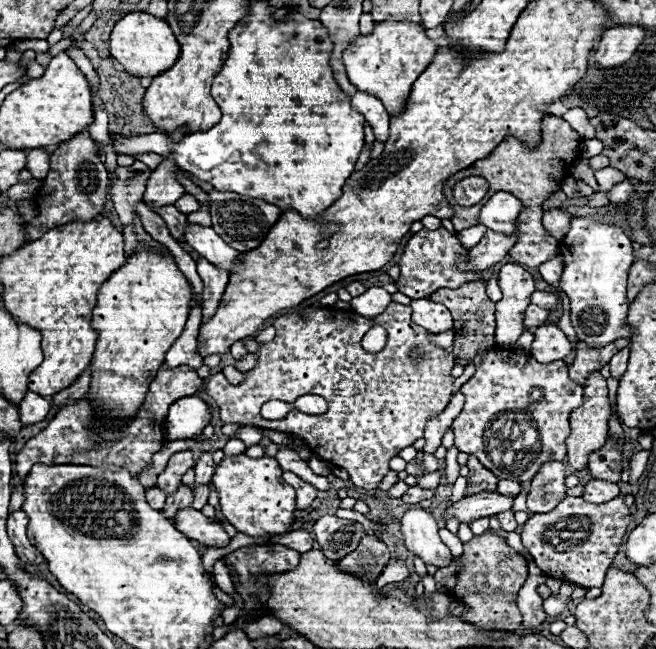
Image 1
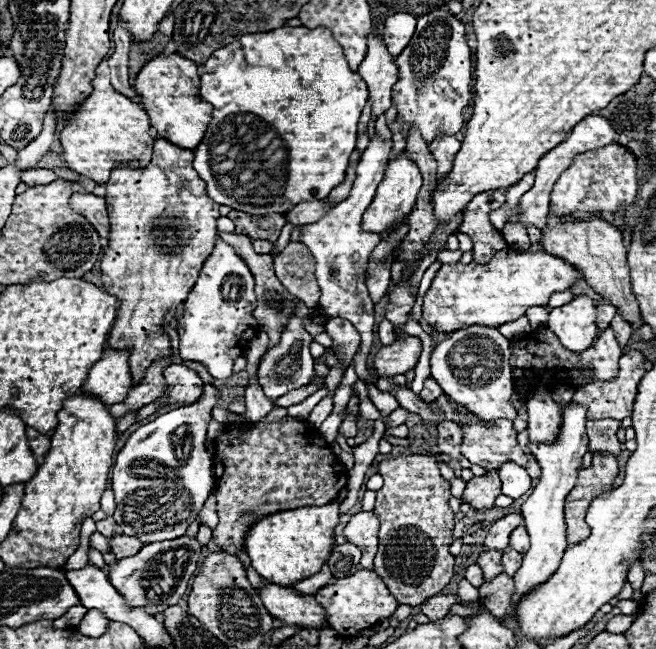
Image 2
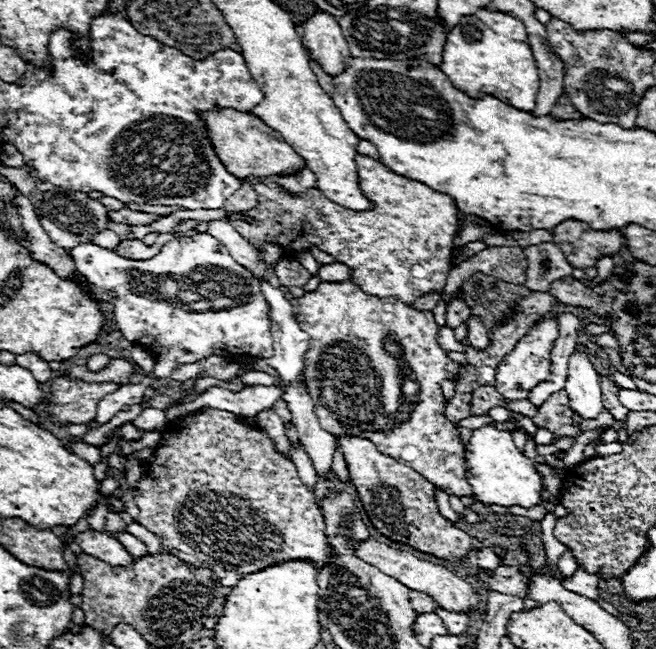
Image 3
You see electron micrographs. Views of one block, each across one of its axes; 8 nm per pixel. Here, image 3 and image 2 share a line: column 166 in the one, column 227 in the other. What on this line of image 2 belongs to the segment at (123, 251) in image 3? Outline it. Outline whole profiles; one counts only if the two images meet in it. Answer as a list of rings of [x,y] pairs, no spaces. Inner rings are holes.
[[[224,234],[224,240],[236,248],[236,252],[246,260],[248,268],[252,270],[252,274],[254,274],[254,278],[256,278],[258,308],[254,310],[254,316],[256,316],[260,328],[262,328],[264,332],[268,332],[268,336],[270,336],[270,346],[274,346],[276,340],[280,340],[282,328],[284,328],[284,326],[288,324],[288,320],[292,318],[292,304],[296,302],[296,296],[292,296],[292,294],[280,284],[280,280],[274,276],[272,256],[270,256],[270,254],[256,254],[248,236],[242,236],[242,234]]]

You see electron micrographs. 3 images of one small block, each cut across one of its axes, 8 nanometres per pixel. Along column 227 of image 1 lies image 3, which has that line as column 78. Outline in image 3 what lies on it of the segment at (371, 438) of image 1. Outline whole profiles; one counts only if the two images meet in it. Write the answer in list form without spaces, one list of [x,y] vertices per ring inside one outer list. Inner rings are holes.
[[[54,378],[50,384],[48,412],[54,422],[86,424],[96,418],[98,400],[116,392],[120,386],[114,382],[84,382],[70,378]]]

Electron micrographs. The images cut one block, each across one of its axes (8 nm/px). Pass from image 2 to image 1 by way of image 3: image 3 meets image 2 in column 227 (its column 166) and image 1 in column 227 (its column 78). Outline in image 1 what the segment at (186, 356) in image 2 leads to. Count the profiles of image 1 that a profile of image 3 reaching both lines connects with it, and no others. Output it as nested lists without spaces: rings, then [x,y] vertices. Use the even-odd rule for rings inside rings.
[[[188,224],[184,236],[186,236],[188,246],[192,246],[200,256],[204,256],[212,264],[218,264],[226,272],[230,272],[234,268],[238,258],[242,260],[240,252],[230,248],[228,244],[224,244],[224,240],[212,228]]]

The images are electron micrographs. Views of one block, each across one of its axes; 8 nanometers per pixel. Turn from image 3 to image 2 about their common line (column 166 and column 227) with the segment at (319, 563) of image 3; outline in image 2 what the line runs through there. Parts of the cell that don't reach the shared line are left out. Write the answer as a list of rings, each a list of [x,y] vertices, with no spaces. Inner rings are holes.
[[[284,416],[274,422],[260,418],[258,422],[224,424],[224,432],[214,444],[214,494],[220,522],[212,530],[212,538],[220,552],[236,554],[244,550],[246,530],[268,514],[330,504],[348,480],[330,444],[308,420]]]

